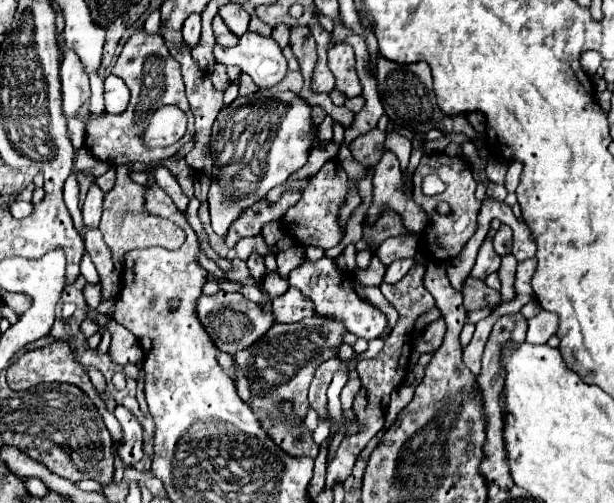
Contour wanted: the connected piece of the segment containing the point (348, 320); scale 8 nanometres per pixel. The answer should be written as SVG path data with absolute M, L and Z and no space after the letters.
M322 257L318 261L306 261L302 263L298 269L294 269L288 277L290 287L296 287L304 297L308 297L312 301L314 307L314 315L318 317L326 317L326 319L336 319L342 321L346 331L354 333L356 337L362 339L376 339L384 327L386 327L386 315L374 307L368 301L358 301L358 295L352 287L352 279L348 273L340 271L332 259Z

